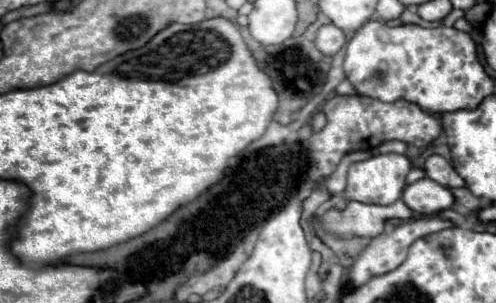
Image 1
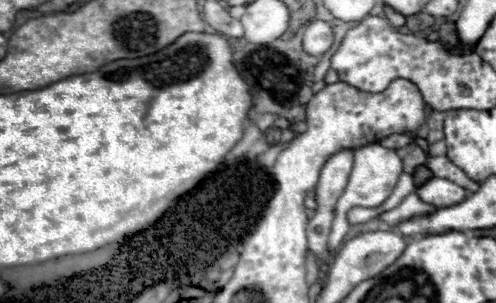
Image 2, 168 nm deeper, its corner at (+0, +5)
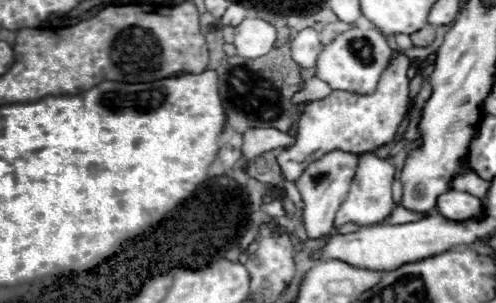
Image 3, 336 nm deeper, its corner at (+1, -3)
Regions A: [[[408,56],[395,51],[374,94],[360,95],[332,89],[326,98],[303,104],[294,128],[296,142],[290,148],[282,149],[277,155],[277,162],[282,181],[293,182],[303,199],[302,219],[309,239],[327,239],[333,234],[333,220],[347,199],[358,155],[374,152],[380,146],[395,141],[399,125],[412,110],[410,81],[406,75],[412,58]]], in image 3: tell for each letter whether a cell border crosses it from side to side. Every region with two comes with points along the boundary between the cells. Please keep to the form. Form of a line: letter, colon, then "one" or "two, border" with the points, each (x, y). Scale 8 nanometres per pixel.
A: two, border (357, 155), (340, 149), (329, 151), (315, 159), (294, 183)

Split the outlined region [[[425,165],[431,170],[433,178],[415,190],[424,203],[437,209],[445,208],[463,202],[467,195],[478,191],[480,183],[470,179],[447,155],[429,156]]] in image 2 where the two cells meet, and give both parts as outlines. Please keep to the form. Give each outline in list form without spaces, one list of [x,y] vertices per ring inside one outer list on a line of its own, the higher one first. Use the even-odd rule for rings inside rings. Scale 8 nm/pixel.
[[[447,155],[444,156],[429,156],[425,163],[426,167],[431,170],[433,177],[445,178],[465,188],[469,194],[478,191],[480,183],[470,179],[462,168],[458,168],[456,164],[448,159]]]
[[[433,177],[417,188],[415,192],[420,196],[424,203],[432,204],[438,208],[454,206],[463,202],[469,193],[462,186],[450,182],[445,178]]]

